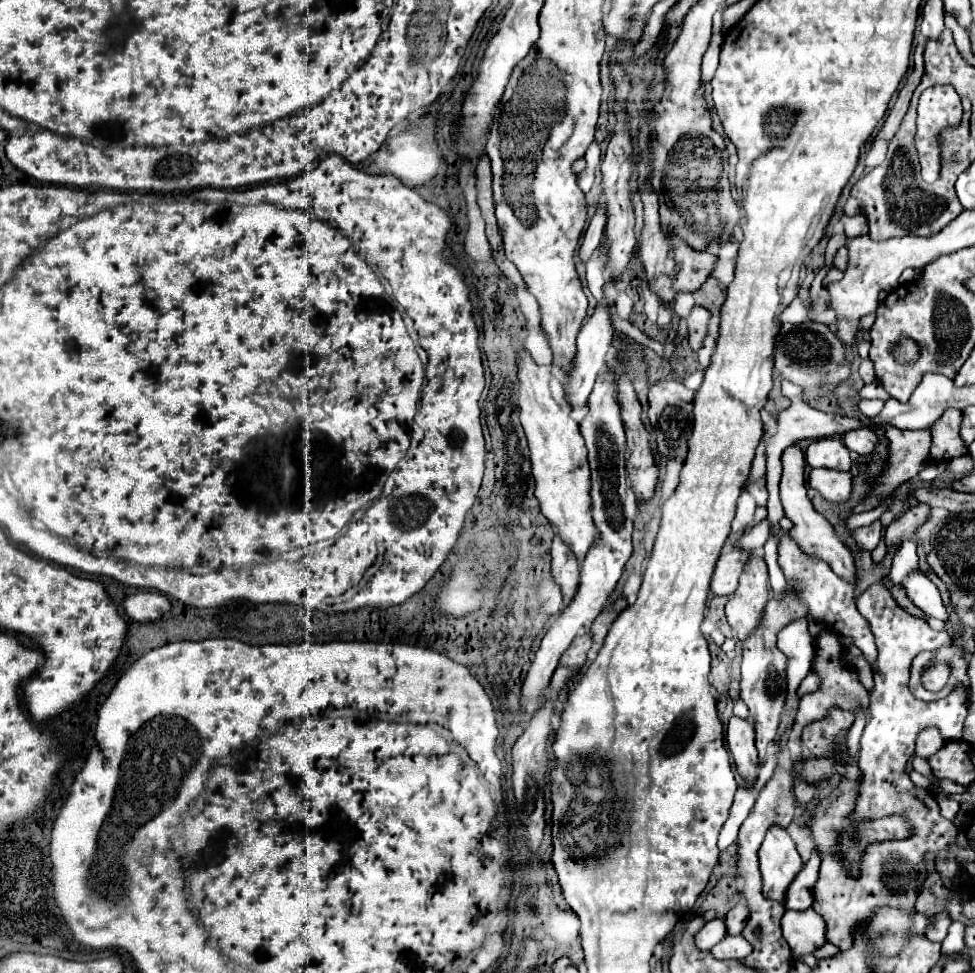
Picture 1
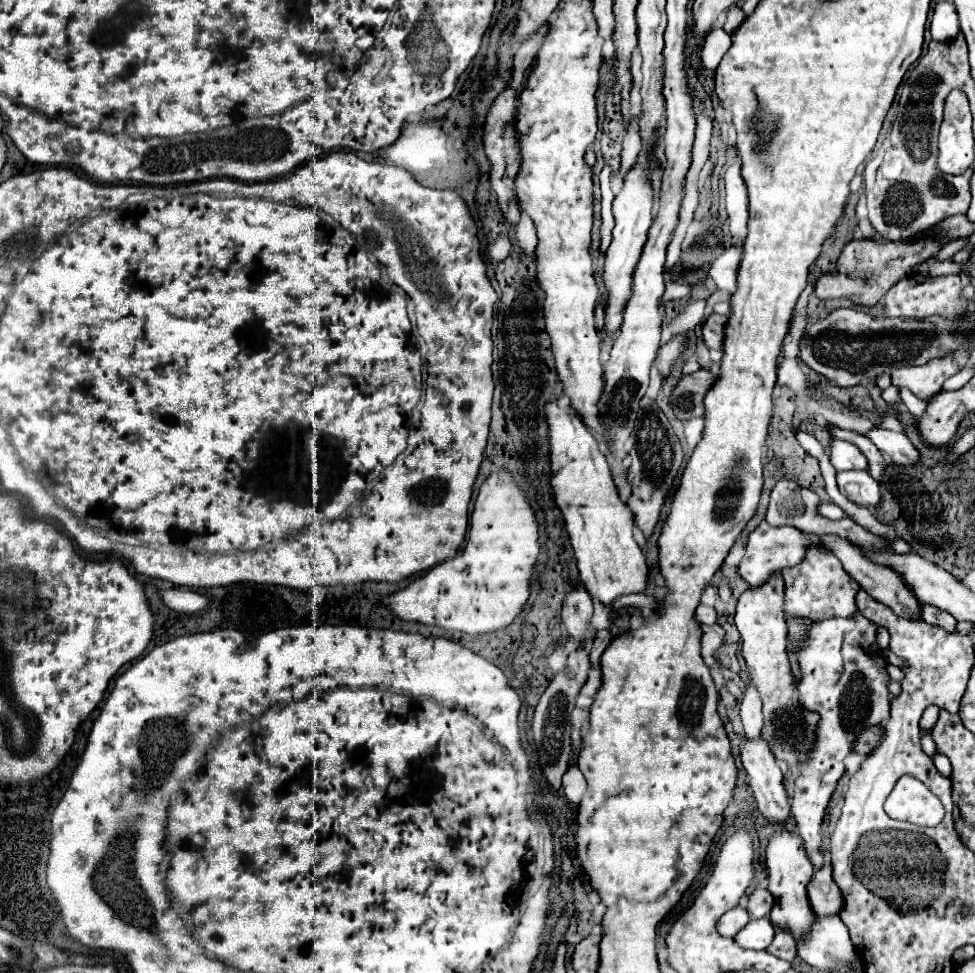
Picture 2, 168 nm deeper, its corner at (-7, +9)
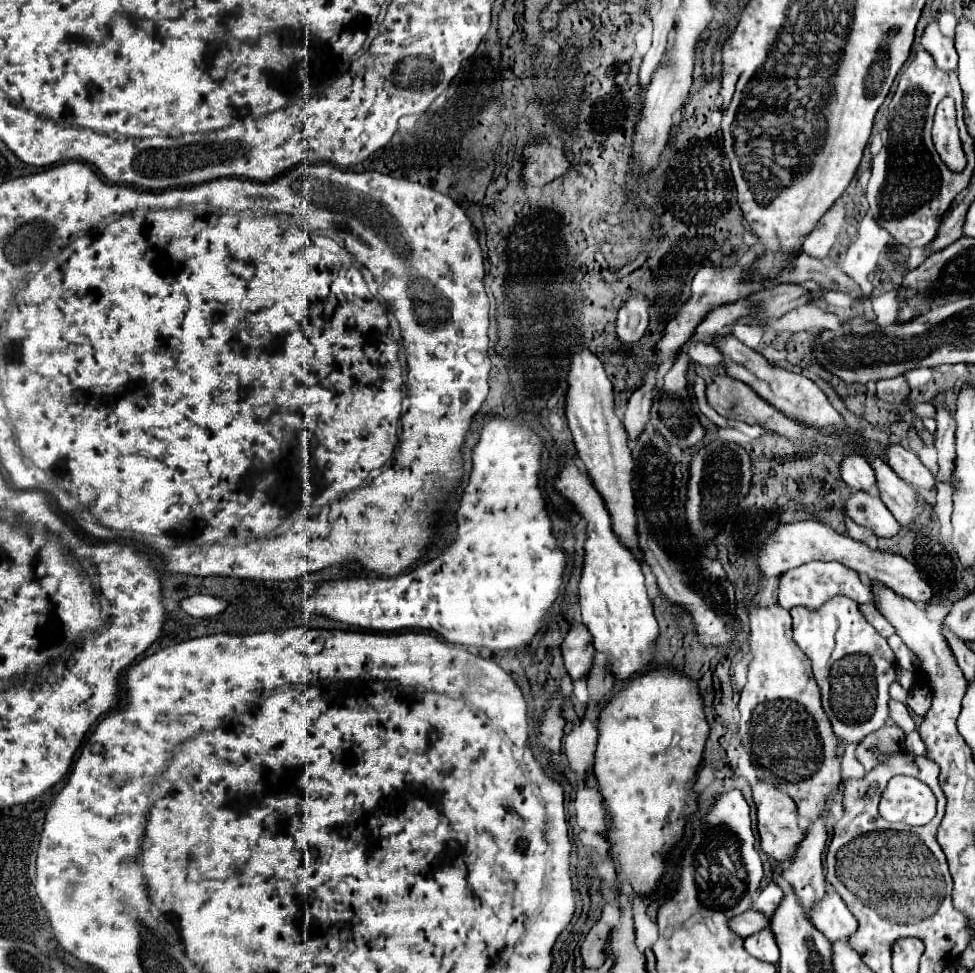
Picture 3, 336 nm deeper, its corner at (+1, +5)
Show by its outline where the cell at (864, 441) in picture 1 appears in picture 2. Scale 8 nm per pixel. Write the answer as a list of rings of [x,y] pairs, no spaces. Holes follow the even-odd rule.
[[[874,426],[870,432],[866,432],[866,438],[872,440],[872,444],[892,462],[896,464],[912,464],[918,460],[916,448],[910,444],[910,440],[902,432],[886,430],[884,426]]]

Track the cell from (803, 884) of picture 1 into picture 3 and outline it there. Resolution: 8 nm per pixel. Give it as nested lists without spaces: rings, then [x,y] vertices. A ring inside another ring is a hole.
[[[826,894],[812,912],[812,924],[830,940],[848,942],[858,930],[858,922],[838,894]]]

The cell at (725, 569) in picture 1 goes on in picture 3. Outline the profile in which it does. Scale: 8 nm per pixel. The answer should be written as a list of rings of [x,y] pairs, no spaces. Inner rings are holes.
[[[816,520],[808,522],[794,522],[794,524],[784,524],[780,526],[772,536],[764,540],[762,550],[758,552],[758,566],[764,578],[780,576],[800,564],[812,562],[812,560],[836,560],[842,562],[844,566],[850,566],[858,574],[862,574],[868,580],[880,580],[894,592],[914,600],[914,602],[930,602],[936,594],[932,586],[926,582],[926,578],[918,572],[914,564],[910,564],[906,558],[900,554],[892,552],[882,552],[882,550],[872,550],[862,542],[852,540],[850,536],[840,536],[836,534],[830,526],[818,524]]]

